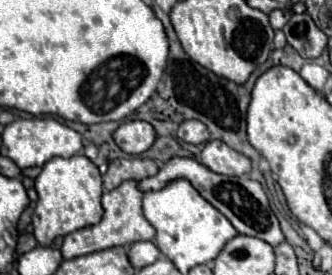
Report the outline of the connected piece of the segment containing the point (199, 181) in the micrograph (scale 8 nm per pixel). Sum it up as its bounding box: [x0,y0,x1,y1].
[137,158,285,246]

